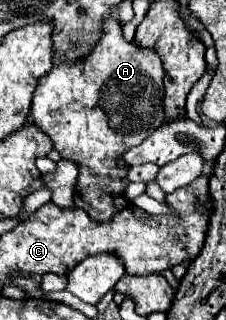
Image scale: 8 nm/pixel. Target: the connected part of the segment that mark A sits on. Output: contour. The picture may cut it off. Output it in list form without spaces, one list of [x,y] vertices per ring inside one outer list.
[[[107,18],[103,22],[103,30],[105,32],[99,44],[89,58],[81,60],[81,64],[53,66],[53,70],[39,80],[31,104],[31,118],[35,126],[51,138],[53,150],[57,150],[61,158],[79,166],[73,202],[75,206],[83,208],[95,222],[109,222],[109,218],[113,218],[129,204],[125,200],[129,166],[123,162],[123,154],[129,148],[141,144],[165,120],[163,66],[159,56],[149,48],[135,48],[131,42],[127,42],[121,34],[121,24],[115,18]]]

